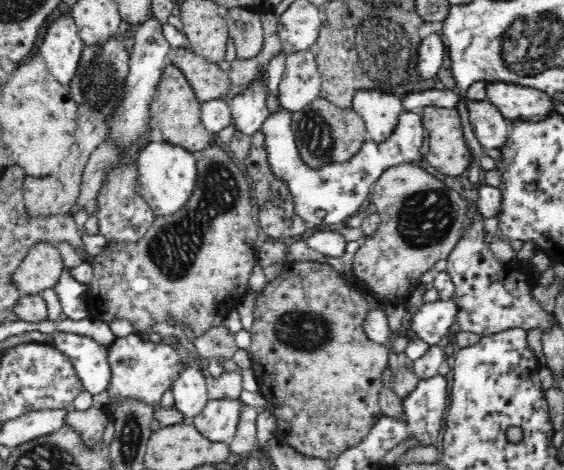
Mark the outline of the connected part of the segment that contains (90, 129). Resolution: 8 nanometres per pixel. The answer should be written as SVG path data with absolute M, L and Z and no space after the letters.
M111 35L102 43L88 44L82 48L79 68L71 78L71 84L68 87L70 97L76 102L77 107L74 141L69 153L58 164L55 172L44 177L25 176L22 184L26 192L24 203L27 204L27 211L31 212L32 216L66 215L77 204L81 196L83 172L90 154L109 138L109 132L111 132L109 122L113 120L115 112L119 110L125 98L130 72L129 56L129 52L117 35Z

